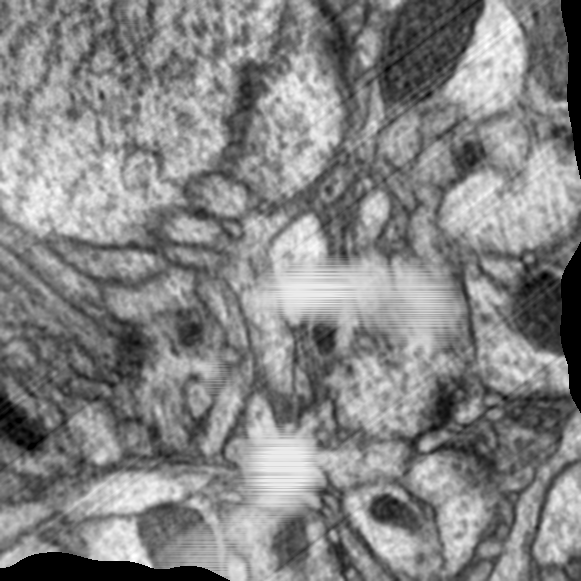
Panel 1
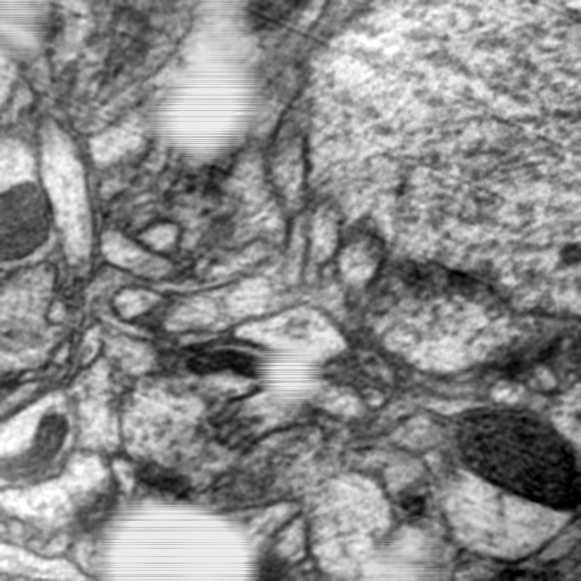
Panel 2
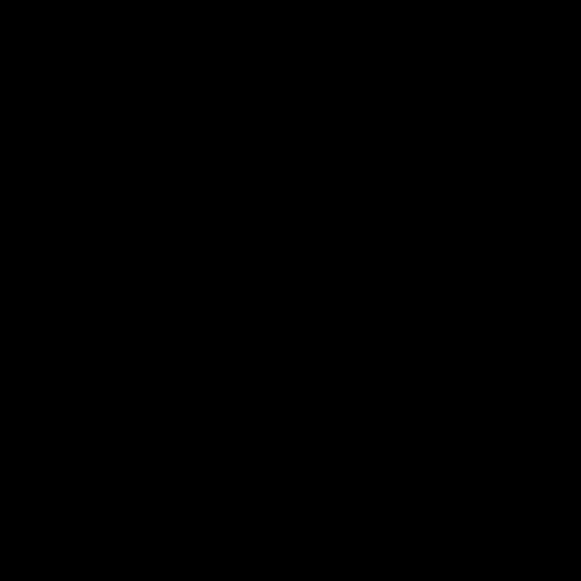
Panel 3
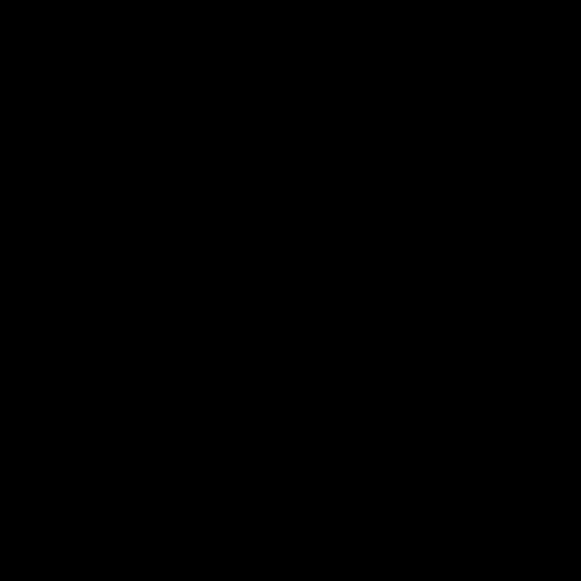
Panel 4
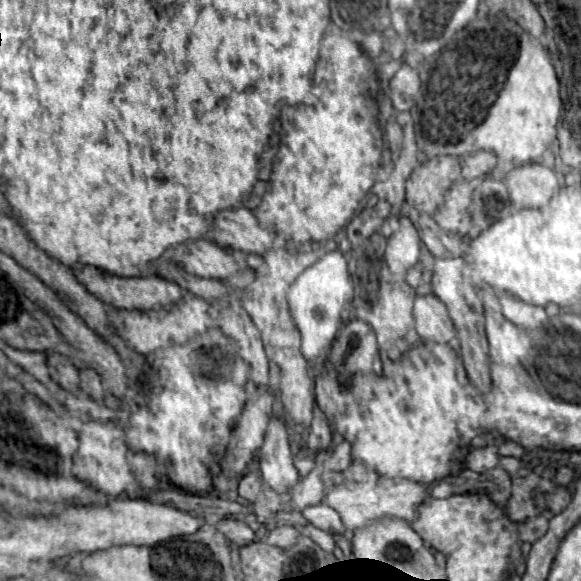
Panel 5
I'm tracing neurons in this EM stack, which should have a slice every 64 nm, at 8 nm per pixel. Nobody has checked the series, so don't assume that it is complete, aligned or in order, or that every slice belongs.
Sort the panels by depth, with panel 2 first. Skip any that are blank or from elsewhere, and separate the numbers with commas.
2, 1, 5

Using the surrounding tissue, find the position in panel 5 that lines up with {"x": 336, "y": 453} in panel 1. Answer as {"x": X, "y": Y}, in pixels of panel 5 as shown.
{"x": 351, "y": 495}

